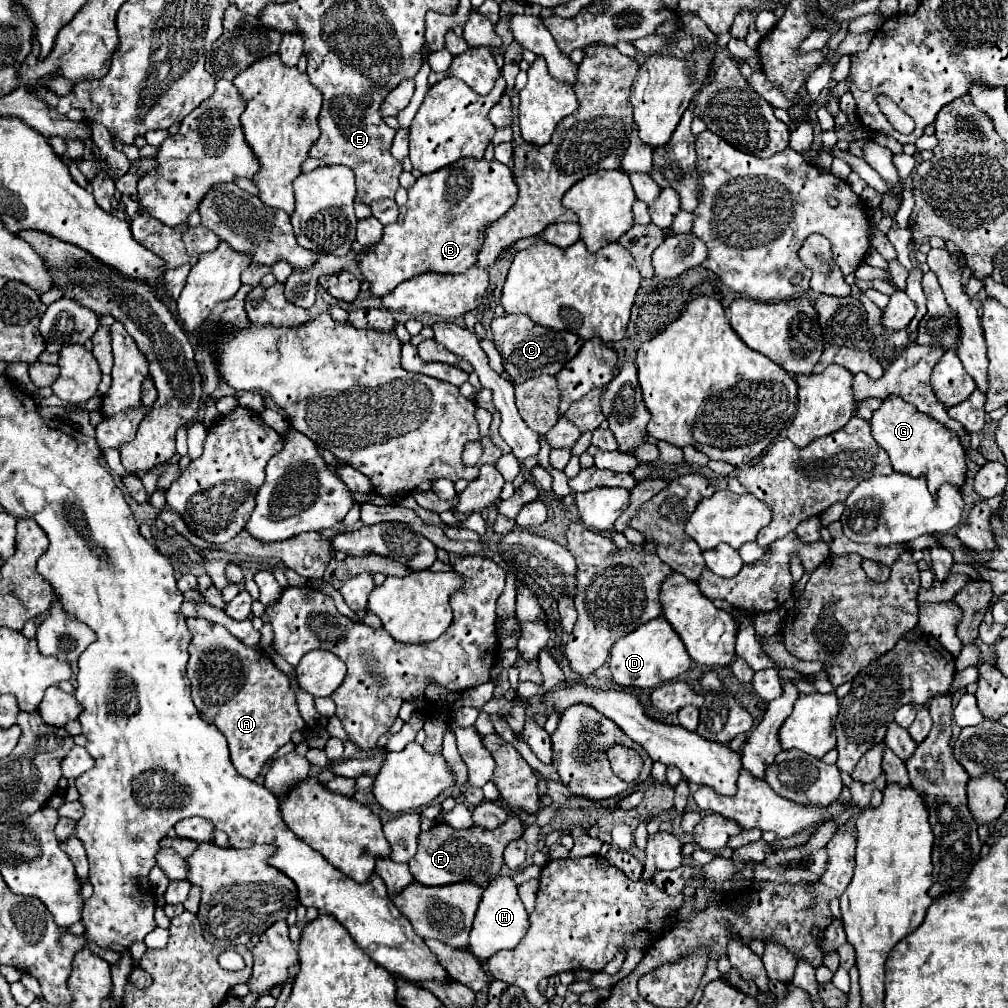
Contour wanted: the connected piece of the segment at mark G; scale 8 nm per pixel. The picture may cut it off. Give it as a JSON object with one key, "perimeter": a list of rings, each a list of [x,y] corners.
{"perimeter":[[[887,396],[883,404],[873,412],[871,430],[875,442],[889,454],[893,470],[921,476],[925,474],[931,484],[931,492],[935,492],[941,484],[965,484],[967,476],[967,462],[965,450],[959,444],[959,436],[949,430],[945,424],[925,416],[913,408],[913,404],[905,402],[901,396]]]}

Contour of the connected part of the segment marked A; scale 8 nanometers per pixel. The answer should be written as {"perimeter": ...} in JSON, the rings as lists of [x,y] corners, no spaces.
{"perimeter":[[[187,618],[187,628],[191,632],[189,644],[189,662],[187,662],[187,676],[191,680],[193,702],[209,724],[217,726],[227,742],[231,752],[231,762],[237,772],[249,780],[255,780],[269,756],[273,756],[283,744],[291,740],[295,730],[305,728],[305,720],[297,710],[295,692],[291,688],[289,678],[271,662],[271,658],[257,648],[245,646],[239,638],[235,638],[225,626],[207,622],[205,618]]]}

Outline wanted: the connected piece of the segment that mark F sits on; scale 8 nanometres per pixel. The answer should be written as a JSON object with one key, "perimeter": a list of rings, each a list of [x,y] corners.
{"perimeter":[[[509,816],[495,830],[485,830],[479,826],[473,826],[469,830],[457,830],[447,824],[435,824],[431,830],[419,834],[419,850],[409,860],[409,870],[413,878],[425,886],[443,886],[443,884],[473,880],[485,888],[489,880],[495,878],[503,866],[505,846],[511,840],[521,838],[521,834],[523,834],[523,826],[521,820],[515,816]]]}

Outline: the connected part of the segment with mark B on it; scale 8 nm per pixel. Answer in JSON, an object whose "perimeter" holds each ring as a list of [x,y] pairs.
{"perimeter":[[[459,160],[433,174],[423,174],[409,188],[409,200],[405,204],[403,218],[399,218],[395,224],[385,226],[379,244],[365,248],[359,258],[361,274],[365,280],[371,282],[371,292],[375,296],[385,296],[385,294],[393,292],[401,282],[411,280],[423,272],[435,272],[435,274],[465,272],[477,260],[477,252],[485,238],[485,226],[491,220],[499,220],[513,206],[515,198],[517,198],[517,186],[513,182],[513,174],[505,164],[501,164],[497,160],[493,160],[493,162]]]}

